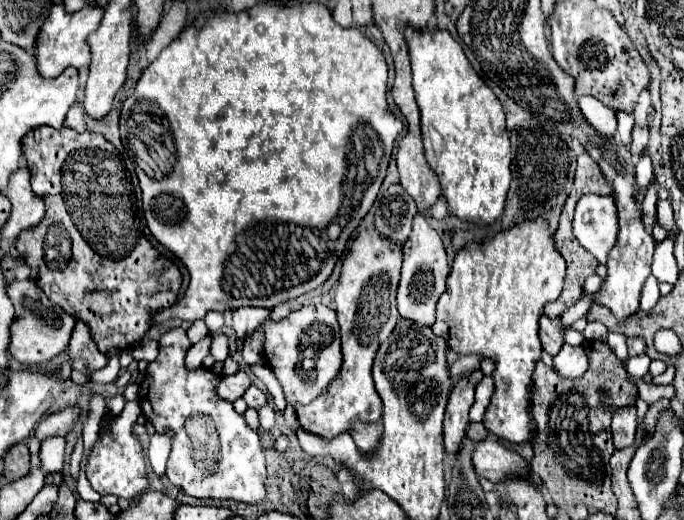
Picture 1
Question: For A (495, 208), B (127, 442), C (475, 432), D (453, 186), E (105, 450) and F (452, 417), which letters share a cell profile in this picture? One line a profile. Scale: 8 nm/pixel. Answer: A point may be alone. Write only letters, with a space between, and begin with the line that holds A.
A D
B E
C
F

